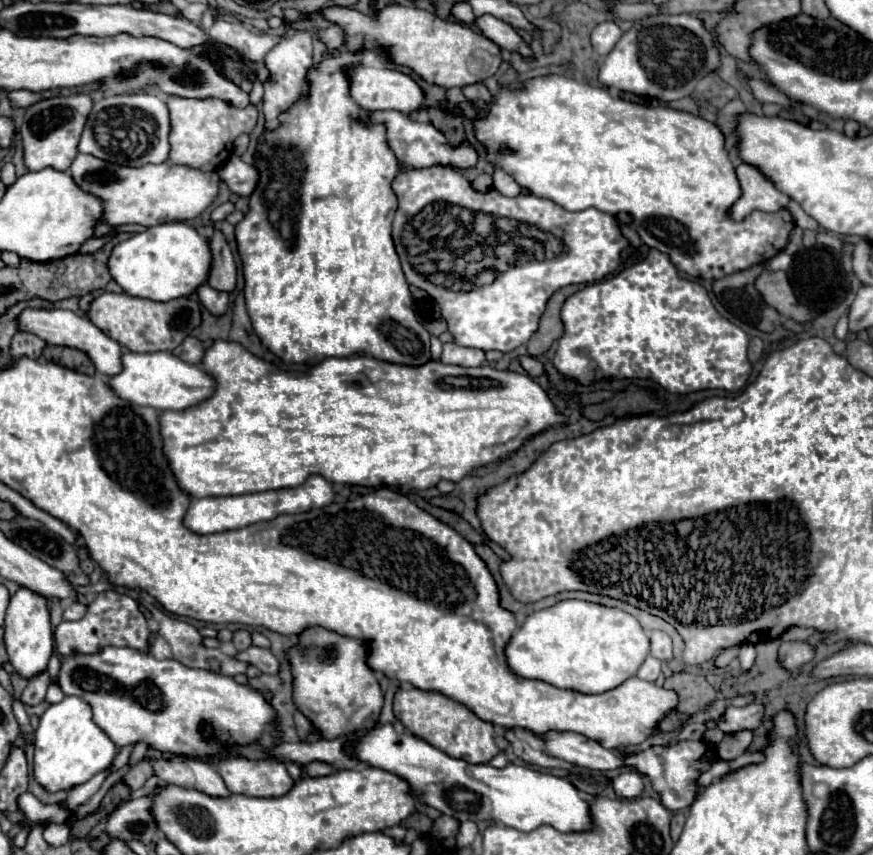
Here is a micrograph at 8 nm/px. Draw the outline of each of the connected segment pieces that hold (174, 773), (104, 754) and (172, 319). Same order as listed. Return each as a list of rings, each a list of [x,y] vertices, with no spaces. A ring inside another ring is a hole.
[[[173,756],[169,760],[153,758],[151,766],[153,774],[163,784],[195,788],[209,796],[229,796],[229,790],[225,788],[217,770],[203,758],[191,758],[191,756]]]
[[[65,696],[63,702],[45,710],[35,730],[33,746],[33,776],[47,792],[69,790],[73,786],[85,784],[95,774],[109,768],[117,754],[111,738],[93,722],[91,706],[77,696]]]
[[[103,292],[89,304],[87,318],[109,338],[119,342],[121,348],[131,352],[157,352],[179,346],[191,334],[191,330],[201,324],[201,310],[199,304],[187,296],[173,302],[155,302],[129,294]]]

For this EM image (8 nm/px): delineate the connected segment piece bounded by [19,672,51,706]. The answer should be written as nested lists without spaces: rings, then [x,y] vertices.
[[[43,672],[43,674],[39,674],[39,676],[31,678],[31,682],[27,684],[27,688],[25,688],[25,690],[23,690],[23,694],[19,696],[19,702],[27,704],[27,706],[35,706],[35,704],[43,702],[45,692],[47,692],[47,686],[49,686],[49,684],[51,684],[51,682],[49,682],[47,672]]]

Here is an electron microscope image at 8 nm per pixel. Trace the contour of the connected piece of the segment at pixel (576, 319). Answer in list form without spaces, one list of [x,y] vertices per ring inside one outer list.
[[[651,250],[643,262],[619,272],[611,280],[595,282],[569,296],[561,308],[561,322],[565,330],[559,338],[553,366],[559,374],[575,378],[583,386],[603,380],[591,376],[609,376],[611,380],[651,378],[671,394],[689,394],[697,390],[735,392],[741,390],[751,376],[747,334],[725,320],[711,304],[707,290],[699,282],[683,278],[669,262],[669,256],[659,250]]]

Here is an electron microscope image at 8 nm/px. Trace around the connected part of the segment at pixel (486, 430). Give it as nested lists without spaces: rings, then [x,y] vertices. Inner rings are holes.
[[[213,342],[203,358],[201,368],[211,374],[215,382],[215,390],[211,398],[205,402],[199,402],[197,406],[191,406],[189,410],[165,410],[161,412],[161,440],[165,458],[169,458],[169,468],[173,470],[173,476],[177,478],[177,486],[191,496],[191,498],[207,498],[207,496],[235,496],[235,494],[249,494],[249,492],[265,492],[265,490],[279,490],[279,488],[295,488],[301,486],[311,474],[319,474],[329,482],[337,484],[359,484],[359,486],[411,486],[417,490],[425,490],[435,486],[439,480],[451,480],[459,482],[463,476],[467,476],[473,468],[485,466],[489,462],[499,460],[505,452],[519,450],[527,436],[539,434],[555,424],[565,422],[565,416],[561,416],[553,402],[547,398],[543,388],[533,382],[533,378],[517,372],[501,372],[491,366],[477,366],[477,368],[465,368],[465,366],[449,366],[439,360],[431,360],[419,368],[411,366],[399,366],[383,360],[375,360],[371,356],[355,356],[355,358],[325,358],[321,364],[305,370],[305,372],[283,372],[275,368],[273,364],[249,354],[241,344],[237,342]]]

